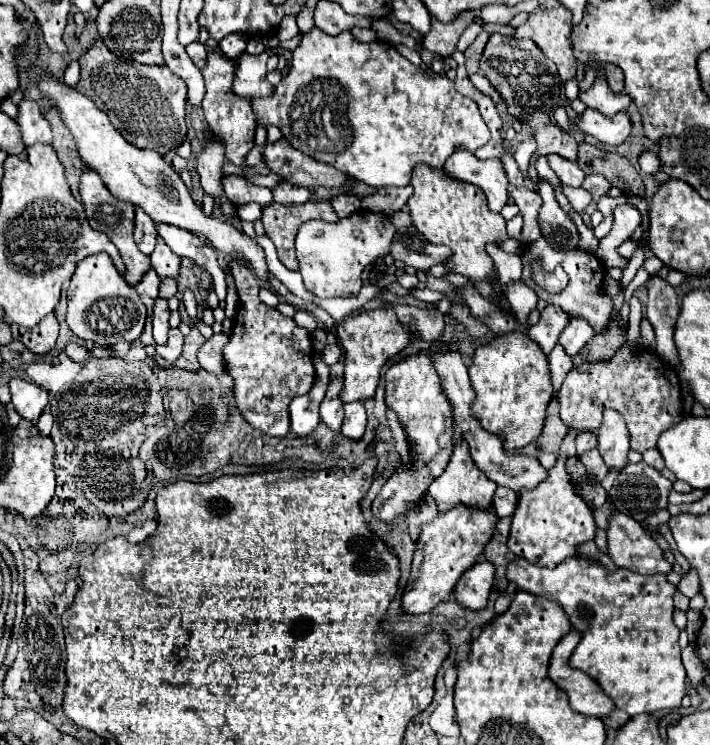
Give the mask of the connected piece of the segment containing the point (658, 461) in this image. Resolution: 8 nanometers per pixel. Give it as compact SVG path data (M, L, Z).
M648 449L648 451L644 451L644 461L646 461L650 467L654 467L656 471L662 471L662 469L664 469L664 459L662 459L662 455L660 455L658 449Z

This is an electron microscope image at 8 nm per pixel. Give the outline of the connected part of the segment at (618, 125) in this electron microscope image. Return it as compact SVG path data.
M586 109L582 115L572 119L572 125L578 127L582 133L592 135L604 145L622 145L626 137L630 135L630 119L626 113L620 111L620 115L606 117L592 109Z

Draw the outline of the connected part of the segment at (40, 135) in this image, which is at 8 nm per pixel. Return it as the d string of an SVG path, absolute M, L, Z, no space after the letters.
M22 99L18 103L18 117L16 123L22 131L22 141L24 145L34 145L34 143L50 143L52 141L52 129L48 121L40 115L40 107L34 101Z

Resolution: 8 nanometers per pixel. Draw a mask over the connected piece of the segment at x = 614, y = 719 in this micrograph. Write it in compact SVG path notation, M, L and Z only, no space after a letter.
M616 709L604 723L606 723L606 727L610 727L610 729L618 729L620 725L624 725L626 721L628 721L630 717L626 715L626 711L622 711L622 709Z

